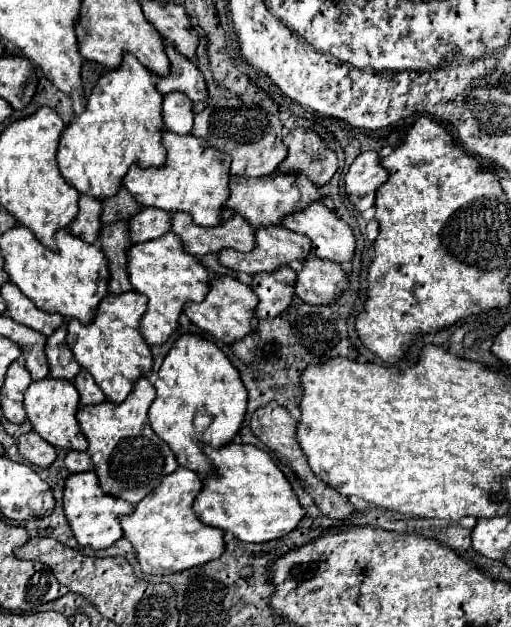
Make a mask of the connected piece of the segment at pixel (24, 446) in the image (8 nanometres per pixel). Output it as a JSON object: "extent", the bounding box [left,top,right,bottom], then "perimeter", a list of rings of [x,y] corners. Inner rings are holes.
{"extent":[17,432,57,468],"perimeter":[[[29,432],[29,434],[23,434],[19,440],[17,440],[17,446],[19,446],[19,454],[29,460],[31,464],[35,466],[41,466],[41,468],[47,468],[53,464],[57,452],[51,444],[43,442],[43,438],[39,438],[39,434],[35,432]]]}

